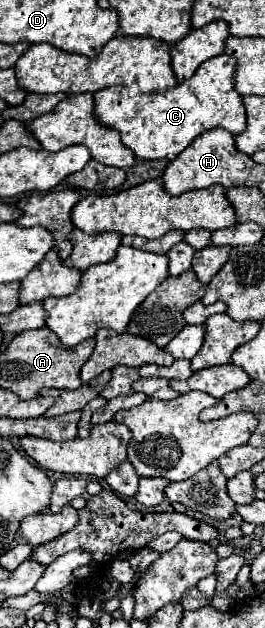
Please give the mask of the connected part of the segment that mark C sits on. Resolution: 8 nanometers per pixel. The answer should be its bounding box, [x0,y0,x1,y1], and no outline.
[94,54,246,158]

